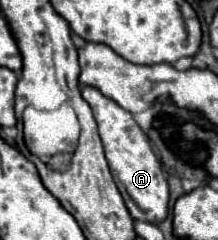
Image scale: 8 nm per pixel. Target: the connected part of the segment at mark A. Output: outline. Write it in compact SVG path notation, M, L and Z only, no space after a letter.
M81 87L81 95L83 95L83 99L91 105L91 109L93 109L93 115L95 115L95 121L97 121L97 125L99 125L99 137L101 137L101 141L103 141L103 147L105 147L105 157L107 157L107 163L109 163L109 167L111 167L111 173L113 173L113 179L115 179L115 183L117 183L117 187L119 187L119 191L121 191L121 195L123 195L123 199L125 199L125 205L127 205L127 209L129 209L129 213L131 213L131 217L135 219L135 221L149 221L149 223L159 223L159 221L163 221L165 217L167 217L167 205L169 205L169 189L167 189L167 179L165 179L165 175L163 175L163 169L161 169L161 163L159 163L158 157L153 153L153 149L151 149L151 145L149 145L149 141L147 141L147 137L145 137L145 133L141 131L140 125L151 125L149 131L152 126L152 120L157 117L157 112L155 111L155 105L160 103L160 101L170 101L167 98L162 97L155 104L153 104L149 109L143 111L143 114L134 115L135 119L133 119L133 115L129 113L129 111L125 111L123 107L119 107L113 99L109 99L109 97L105 97L97 87Z

